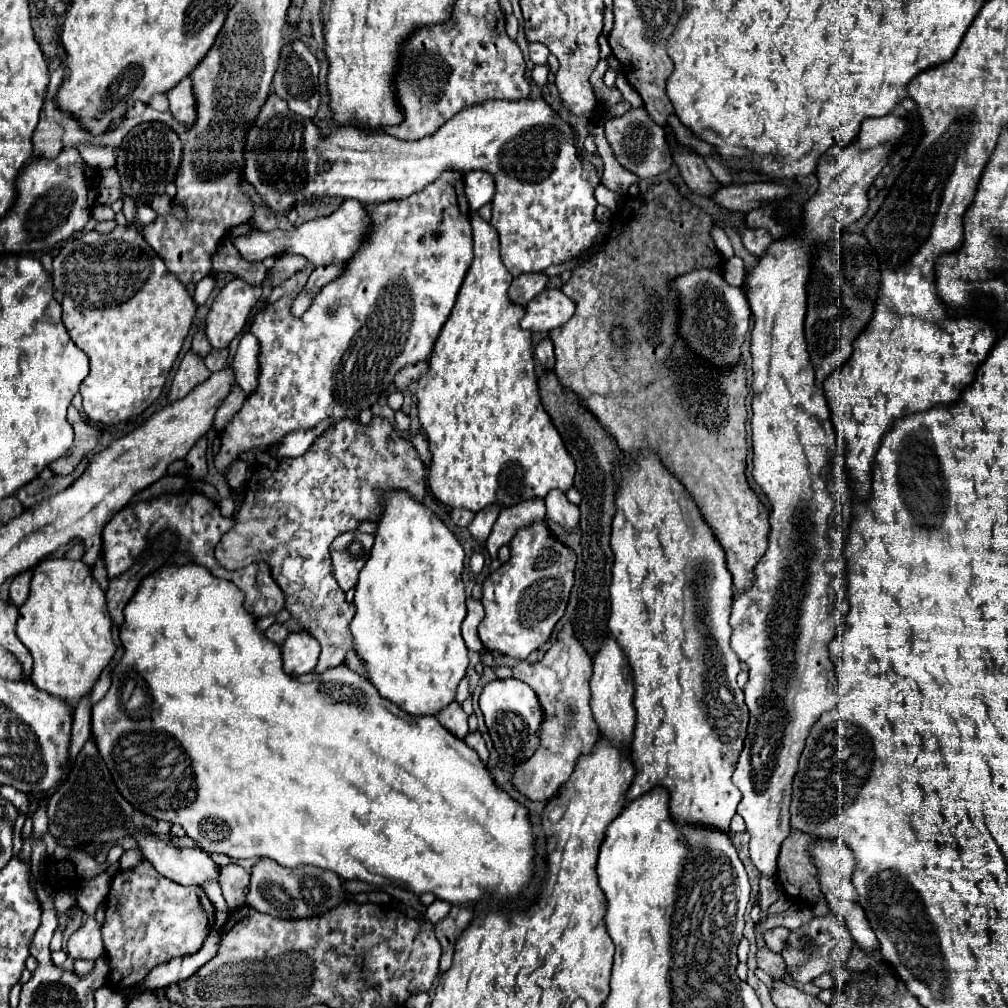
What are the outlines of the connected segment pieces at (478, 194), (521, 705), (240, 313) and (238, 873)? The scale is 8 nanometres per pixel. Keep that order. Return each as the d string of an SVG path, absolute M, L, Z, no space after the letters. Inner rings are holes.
M468 172L464 184L466 184L466 198L472 210L478 210L484 204L492 202L494 180L492 176L488 176L488 172Z
M516 678L506 680L492 680L482 688L478 698L478 706L484 714L490 738L494 742L496 752L508 764L528 760L538 748L538 726L542 722L542 710L534 690Z
M242 278L230 280L214 298L206 316L206 334L214 348L228 348L244 330L252 306L262 296L262 286L252 286Z
M228 864L220 870L218 884L228 908L234 910L244 904L244 888L250 884L250 874L238 864Z

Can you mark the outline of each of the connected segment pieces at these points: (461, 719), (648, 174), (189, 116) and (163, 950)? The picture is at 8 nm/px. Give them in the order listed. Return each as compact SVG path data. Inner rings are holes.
M452 702L452 704L448 706L448 710L442 710L436 718L438 718L438 722L440 722L442 726L446 726L448 732L452 732L456 738L460 738L460 740L466 738L466 734L468 734L468 716L464 714L464 710L462 710L460 704Z
M630 108L620 118L610 118L606 122L606 138L612 146L612 152L620 166L624 166L628 172L636 174L640 180L654 178L662 172L666 172L672 164L670 146L662 138L662 126L652 122L648 112L644 108Z
M186 76L174 90L168 92L170 112L184 126L192 126L196 122L196 96L192 94L192 80Z
M148 862L134 870L122 870L112 878L106 896L106 920L102 938L110 960L108 986L128 990L158 964L176 956L196 954L214 924L214 906L202 888L184 888L160 876Z

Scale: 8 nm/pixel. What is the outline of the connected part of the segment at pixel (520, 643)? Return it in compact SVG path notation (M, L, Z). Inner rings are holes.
M544 522L518 530L510 542L510 550L510 560L482 584L486 618L478 630L486 650L496 650L504 656L524 660L532 650L540 648L550 638L556 622L562 618L574 584L576 556L570 548L552 538Z

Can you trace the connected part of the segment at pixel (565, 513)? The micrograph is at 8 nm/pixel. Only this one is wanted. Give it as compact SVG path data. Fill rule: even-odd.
M552 490L546 496L546 516L548 520L564 526L568 532L578 528L580 522L580 510L572 502L568 502L566 494L560 490Z

